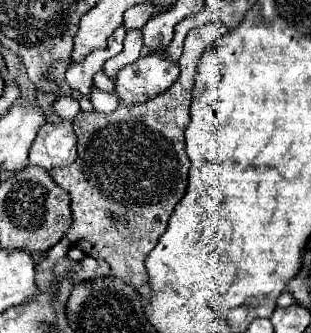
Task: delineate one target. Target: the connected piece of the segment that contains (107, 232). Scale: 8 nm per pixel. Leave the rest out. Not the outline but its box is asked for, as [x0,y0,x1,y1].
[51,23,225,287]

